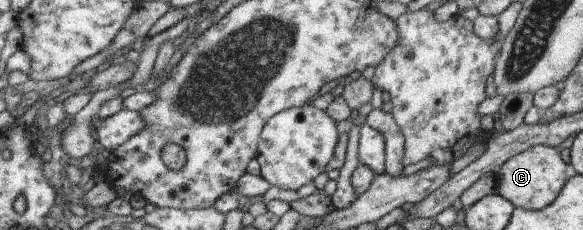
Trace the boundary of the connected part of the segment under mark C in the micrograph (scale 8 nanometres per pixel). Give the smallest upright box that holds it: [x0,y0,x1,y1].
[496,144,565,210]

